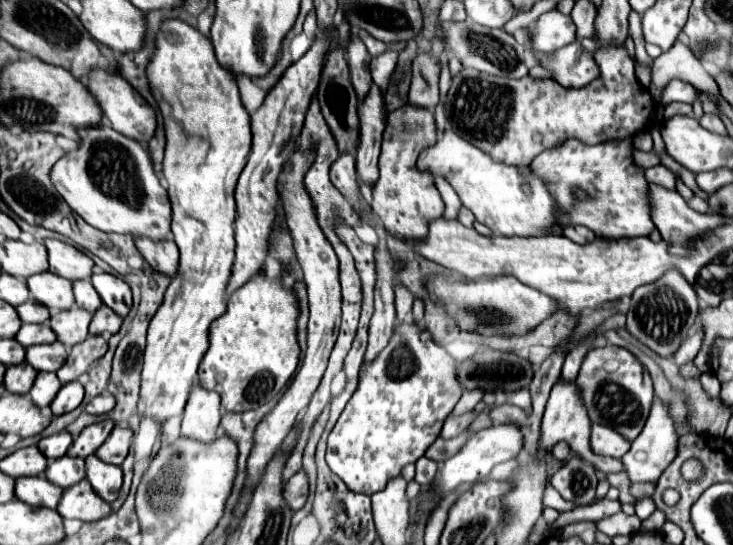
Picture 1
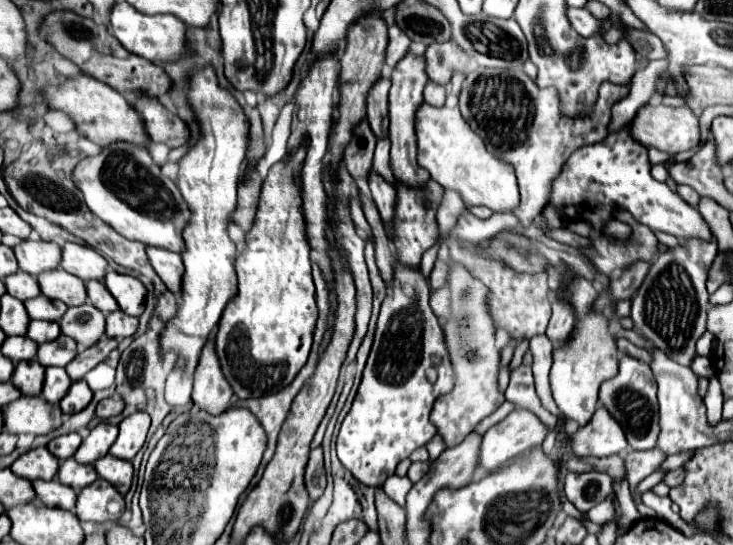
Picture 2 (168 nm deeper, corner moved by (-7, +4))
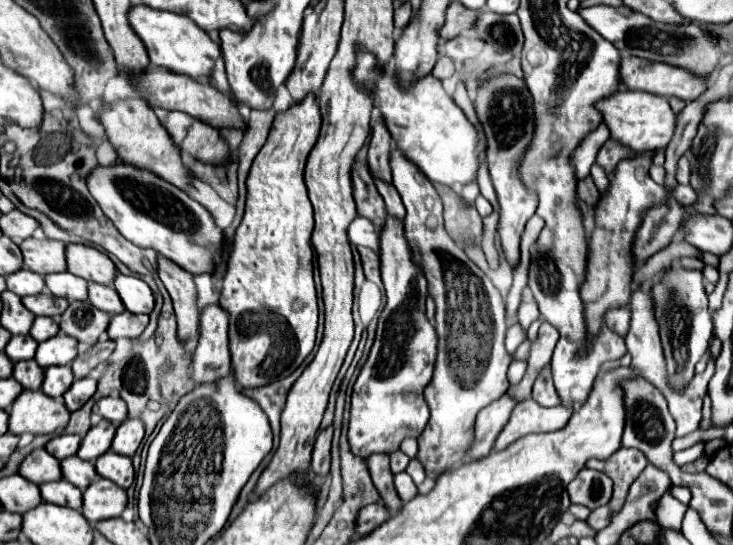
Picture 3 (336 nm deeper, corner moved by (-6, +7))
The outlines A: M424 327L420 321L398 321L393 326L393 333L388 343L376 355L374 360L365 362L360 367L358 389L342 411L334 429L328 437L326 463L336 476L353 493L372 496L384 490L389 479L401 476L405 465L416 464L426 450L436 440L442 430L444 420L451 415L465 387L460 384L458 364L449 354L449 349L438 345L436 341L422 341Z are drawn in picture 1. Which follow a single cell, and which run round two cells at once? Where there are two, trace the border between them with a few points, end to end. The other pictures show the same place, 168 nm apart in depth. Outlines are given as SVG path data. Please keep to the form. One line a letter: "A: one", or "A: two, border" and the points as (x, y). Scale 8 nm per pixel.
A: one

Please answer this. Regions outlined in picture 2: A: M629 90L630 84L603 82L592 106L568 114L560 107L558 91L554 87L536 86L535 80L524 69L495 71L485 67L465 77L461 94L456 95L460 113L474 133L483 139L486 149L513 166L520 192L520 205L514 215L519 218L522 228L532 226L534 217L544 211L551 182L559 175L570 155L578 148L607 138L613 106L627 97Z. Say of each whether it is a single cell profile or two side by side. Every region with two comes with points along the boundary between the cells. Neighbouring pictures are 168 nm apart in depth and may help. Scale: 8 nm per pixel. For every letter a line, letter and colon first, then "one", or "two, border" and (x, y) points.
A: one

